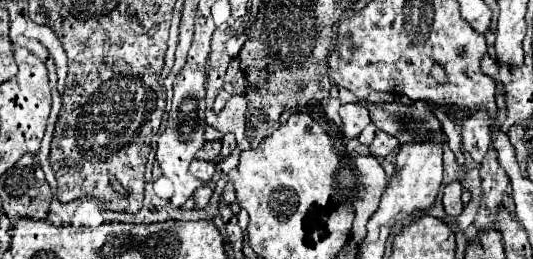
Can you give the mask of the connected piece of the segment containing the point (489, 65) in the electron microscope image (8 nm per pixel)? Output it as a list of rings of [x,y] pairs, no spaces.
[[[483,54],[481,70],[483,70],[483,74],[491,76],[493,80],[499,80],[499,64],[497,64],[495,60],[491,60],[491,58],[489,58],[489,54]]]

